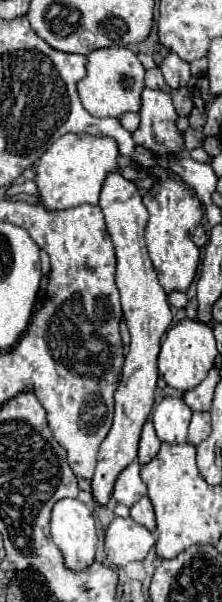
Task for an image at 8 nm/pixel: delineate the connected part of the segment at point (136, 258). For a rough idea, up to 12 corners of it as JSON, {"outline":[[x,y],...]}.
{"outline":[[119,172],[99,206],[131,344],[91,494],[105,506],[137,460],[171,324],[145,248],[147,208]]}

